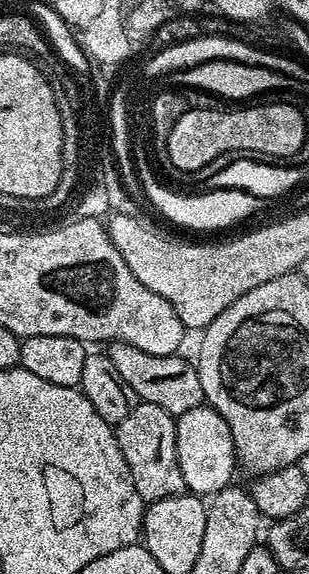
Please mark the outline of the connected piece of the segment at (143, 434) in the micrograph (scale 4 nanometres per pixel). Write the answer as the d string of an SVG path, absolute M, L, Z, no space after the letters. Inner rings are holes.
M140 401L119 425L114 426L114 431L121 455L125 455L125 463L129 463L133 487L137 487L137 495L141 495L144 503L177 497L187 489L185 475L181 475L177 463L175 418L169 411L161 411L161 407L153 407L153 403Z

